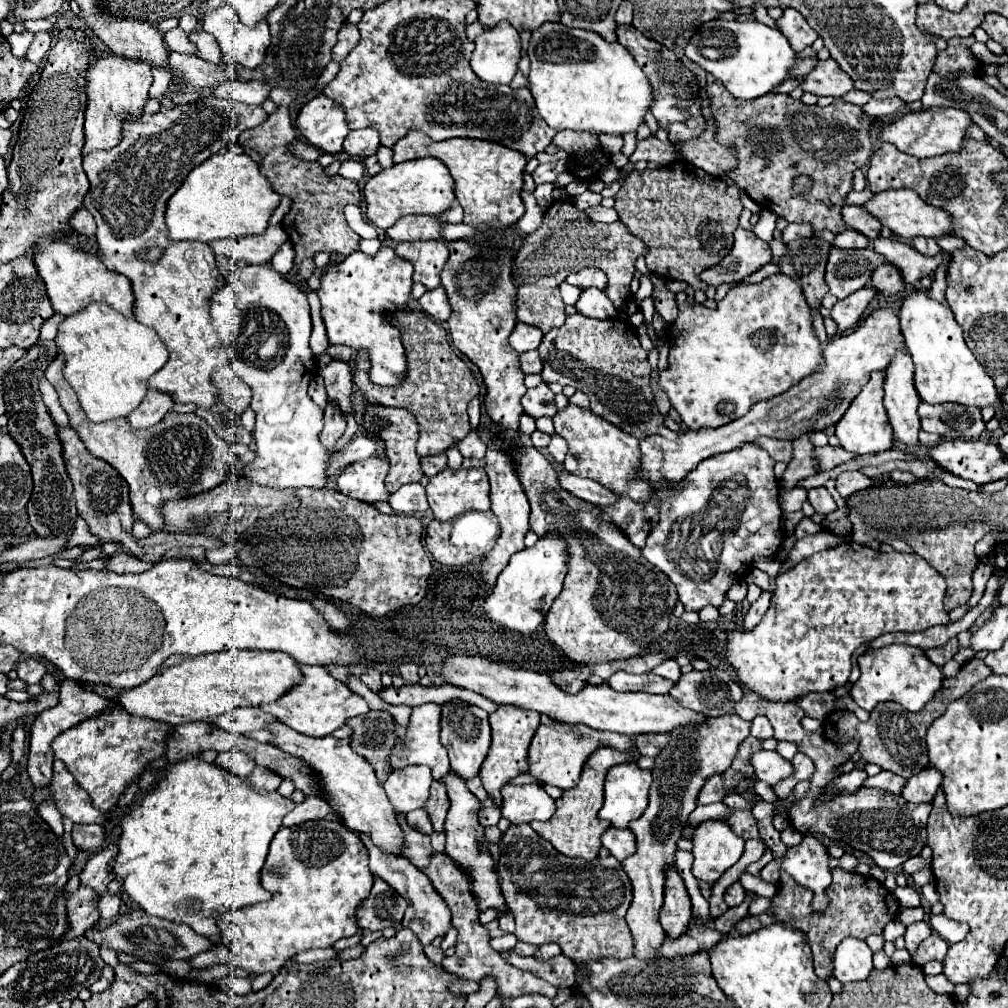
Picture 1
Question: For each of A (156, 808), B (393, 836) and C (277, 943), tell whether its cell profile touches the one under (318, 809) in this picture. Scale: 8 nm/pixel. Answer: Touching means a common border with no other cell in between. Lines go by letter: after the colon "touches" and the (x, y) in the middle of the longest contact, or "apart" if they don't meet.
A: touches (286, 814)
B: touches (329, 805)
C: touches (304, 822)

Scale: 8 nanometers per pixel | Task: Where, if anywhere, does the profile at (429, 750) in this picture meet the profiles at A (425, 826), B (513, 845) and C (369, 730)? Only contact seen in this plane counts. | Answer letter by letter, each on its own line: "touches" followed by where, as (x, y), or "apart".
A: apart
B: apart
C: touches (391, 755)

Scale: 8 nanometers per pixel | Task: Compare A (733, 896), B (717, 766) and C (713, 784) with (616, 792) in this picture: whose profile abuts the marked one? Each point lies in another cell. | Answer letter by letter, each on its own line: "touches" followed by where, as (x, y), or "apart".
A: apart
B: touches (647, 799)
C: apart

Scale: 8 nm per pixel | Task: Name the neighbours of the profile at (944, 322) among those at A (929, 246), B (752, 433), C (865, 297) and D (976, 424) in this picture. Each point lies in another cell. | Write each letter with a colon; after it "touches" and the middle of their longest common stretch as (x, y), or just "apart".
A: apart
B: touches (902, 331)
C: apart
D: touches (952, 402)

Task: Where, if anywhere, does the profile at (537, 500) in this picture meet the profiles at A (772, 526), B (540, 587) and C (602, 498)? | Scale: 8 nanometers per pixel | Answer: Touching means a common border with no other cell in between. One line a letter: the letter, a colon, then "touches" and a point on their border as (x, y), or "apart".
A: touches (662, 572)
B: touches (565, 561)
C: touches (574, 494)

